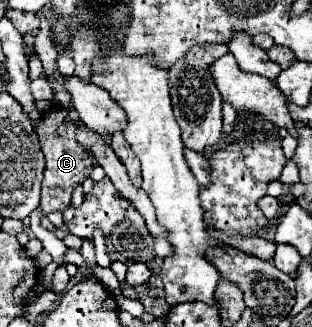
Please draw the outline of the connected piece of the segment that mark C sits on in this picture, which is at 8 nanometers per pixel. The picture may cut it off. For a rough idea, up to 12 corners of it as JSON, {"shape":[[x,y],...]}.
{"shape":[[56,102],[36,124],[46,156],[40,208],[66,210],[98,164]]}

